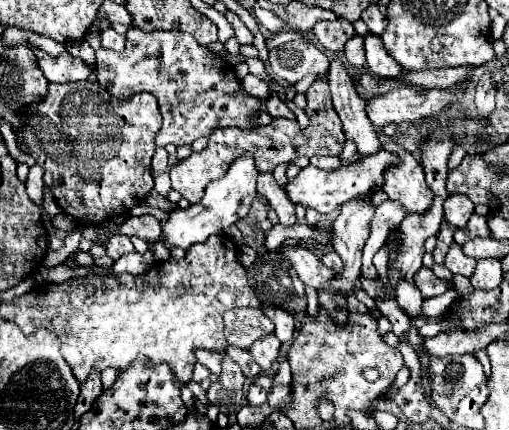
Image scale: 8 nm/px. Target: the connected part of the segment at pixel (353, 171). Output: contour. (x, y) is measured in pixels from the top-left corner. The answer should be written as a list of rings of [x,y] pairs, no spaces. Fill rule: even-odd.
[[[380,149],[378,153],[374,155],[368,155],[368,157],[362,157],[350,165],[340,165],[336,169],[318,169],[314,165],[308,165],[306,169],[300,171],[300,175],[292,181],[288,181],[284,185],[288,197],[292,203],[300,203],[304,207],[312,207],[316,209],[318,213],[330,213],[334,211],[336,207],[344,205],[346,201],[352,201],[352,199],[362,199],[362,197],[368,197],[372,193],[376,193],[378,189],[384,187],[384,175],[390,167],[398,165],[400,159],[396,153],[390,153],[386,149]]]

